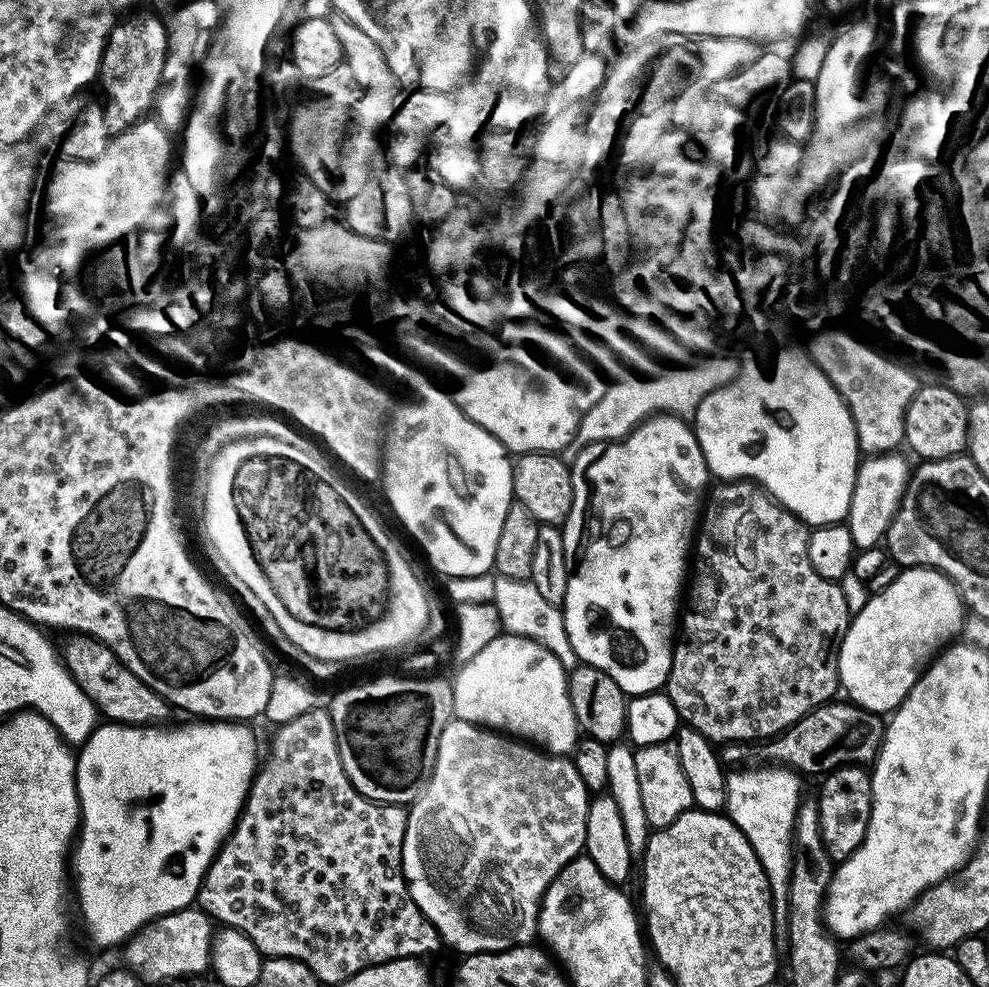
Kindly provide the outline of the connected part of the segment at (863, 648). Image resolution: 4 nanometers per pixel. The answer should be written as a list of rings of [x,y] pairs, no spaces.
[[[904,568],[888,588],[867,598],[869,600],[861,606],[860,613],[851,617],[844,639],[840,641],[840,688],[848,691],[847,699],[858,707],[891,714],[920,681],[920,673],[932,663],[937,653],[957,639],[956,631],[964,624],[966,607],[960,589],[935,568]]]

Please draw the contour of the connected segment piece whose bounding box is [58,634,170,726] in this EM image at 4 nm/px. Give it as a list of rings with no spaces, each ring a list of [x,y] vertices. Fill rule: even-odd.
[[[83,634],[65,635],[64,645],[59,645],[58,655],[74,682],[90,698],[97,713],[105,721],[118,724],[139,724],[141,726],[160,726],[170,713],[170,705],[163,700],[138,674],[129,670],[123,662],[116,657],[114,650],[110,650],[100,640]]]

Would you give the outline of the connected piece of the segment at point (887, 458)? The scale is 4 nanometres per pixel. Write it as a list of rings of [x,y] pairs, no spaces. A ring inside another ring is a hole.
[[[900,454],[868,456],[857,468],[854,494],[846,517],[850,538],[854,538],[857,549],[877,547],[887,537],[888,527],[896,513],[897,498],[904,495],[909,475],[910,464]]]

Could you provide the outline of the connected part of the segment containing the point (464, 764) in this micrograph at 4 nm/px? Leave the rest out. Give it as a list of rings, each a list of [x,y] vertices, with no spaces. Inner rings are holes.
[[[453,718],[442,730],[442,738],[438,742],[438,754],[430,782],[424,787],[423,794],[407,809],[408,821],[402,842],[402,866],[404,867],[404,880],[408,883],[408,892],[414,898],[418,910],[422,910],[425,918],[436,927],[441,941],[447,947],[449,944],[454,951],[460,952],[459,954],[498,953],[504,952],[508,948],[518,948],[522,944],[532,944],[538,936],[540,906],[544,902],[544,895],[550,886],[550,882],[554,882],[558,873],[576,856],[585,851],[584,839],[586,838],[586,818],[588,817],[589,803],[589,788],[585,786],[582,775],[579,774],[568,756],[553,756],[551,752],[545,752],[519,738],[482,728],[479,724],[471,724],[465,720]],[[510,872],[514,876],[530,880],[530,882],[526,882],[526,888],[532,888],[532,890],[536,888],[536,901],[539,904],[526,904],[524,900],[516,898]]]

